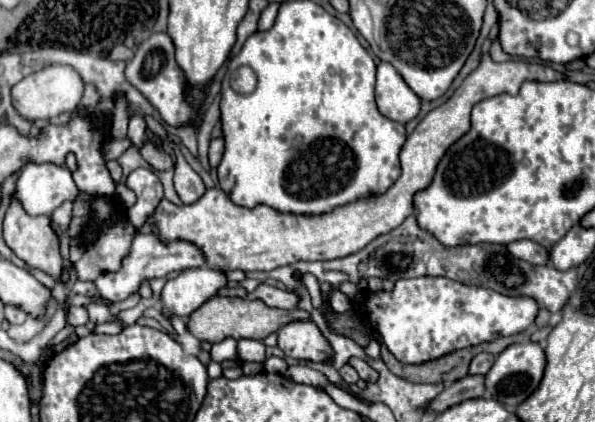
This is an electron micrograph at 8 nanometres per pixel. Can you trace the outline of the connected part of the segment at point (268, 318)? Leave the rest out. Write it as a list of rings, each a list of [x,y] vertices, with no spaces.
[[[213,296],[211,300],[207,300],[201,308],[197,308],[187,322],[187,330],[203,340],[203,342],[211,342],[217,344],[225,338],[255,338],[255,340],[263,340],[265,336],[269,336],[271,332],[277,332],[281,326],[293,322],[293,320],[307,320],[309,314],[295,308],[295,310],[279,310],[279,308],[269,308],[265,304],[261,304],[261,300],[247,300],[247,298],[223,298],[223,296]]]

